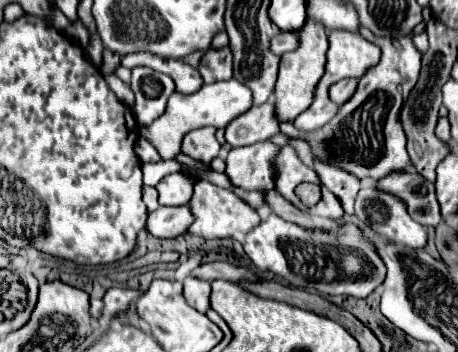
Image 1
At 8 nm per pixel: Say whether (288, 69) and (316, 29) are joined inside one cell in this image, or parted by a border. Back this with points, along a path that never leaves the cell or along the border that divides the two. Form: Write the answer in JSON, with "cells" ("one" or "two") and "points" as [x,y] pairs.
{"cells":"one","points":[[302,52]]}

